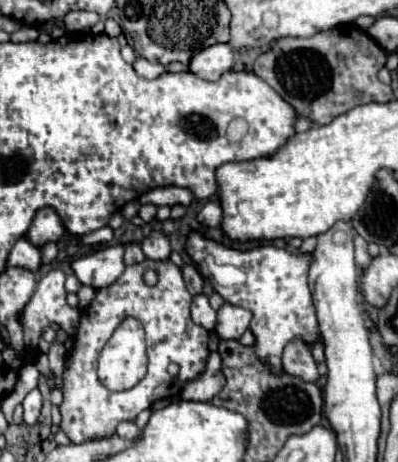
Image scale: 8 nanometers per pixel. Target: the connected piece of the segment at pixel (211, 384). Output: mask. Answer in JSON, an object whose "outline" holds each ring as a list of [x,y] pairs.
{"outline":[[[217,351],[212,352],[205,365],[205,373],[201,373],[201,377],[189,381],[183,387],[181,397],[187,401],[211,401],[225,385],[225,377],[219,367],[221,367],[220,355]]]}

